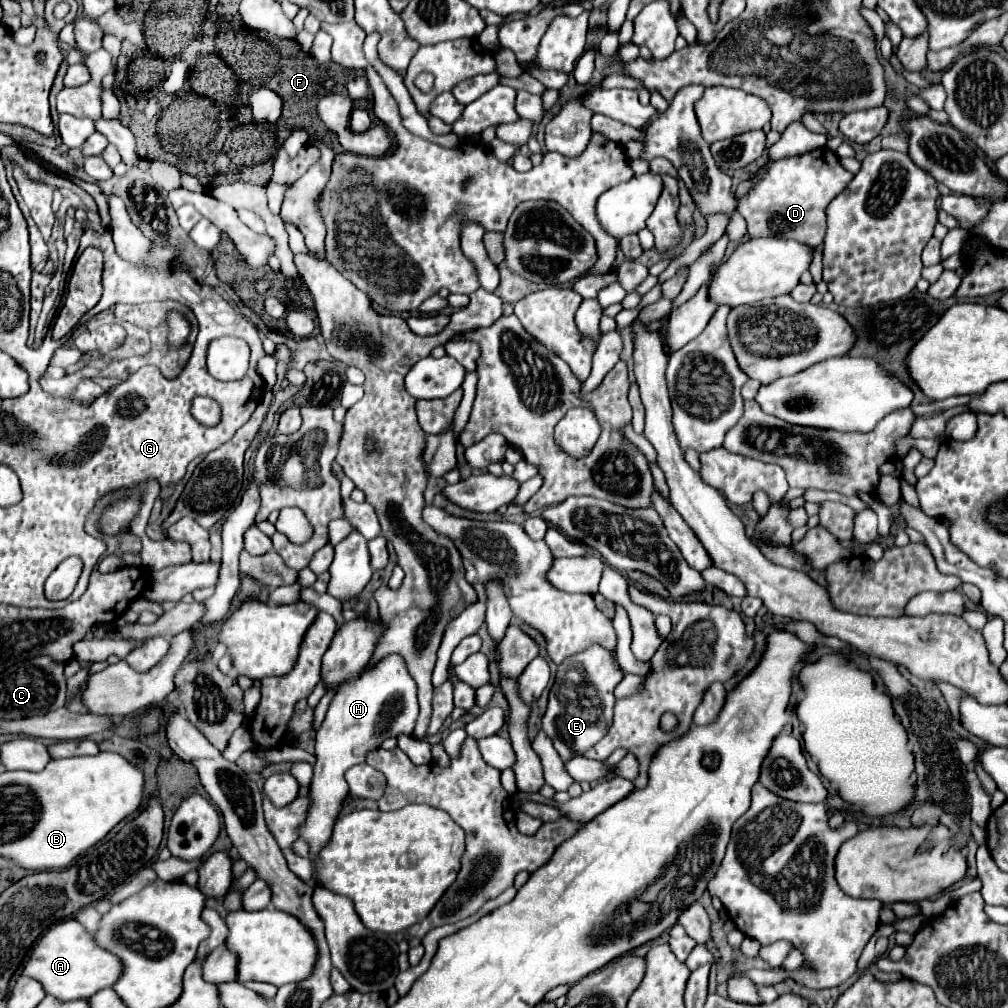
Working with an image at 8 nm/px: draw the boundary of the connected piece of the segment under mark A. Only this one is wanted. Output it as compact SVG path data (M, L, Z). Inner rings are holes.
M70 918L48 928L48 932L32 946L32 950L24 960L22 974L38 980L48 996L66 1002L66 1000L90 998L96 990L112 986L112 982L120 978L120 970L122 962L116 960L112 954L108 954L104 948L100 948L94 942L92 934Z

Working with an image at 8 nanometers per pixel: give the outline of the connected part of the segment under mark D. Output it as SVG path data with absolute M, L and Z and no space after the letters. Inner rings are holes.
M828 148L812 150L802 156L770 160L762 166L756 186L738 202L738 212L748 222L750 238L790 238L816 248L826 232L826 206L854 178Z

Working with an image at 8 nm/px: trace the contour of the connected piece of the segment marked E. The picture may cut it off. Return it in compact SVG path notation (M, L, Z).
M592 644L590 648L572 654L558 664L556 682L548 696L548 710L542 718L542 728L552 738L552 744L562 760L572 758L572 754L582 754L604 738L608 726L612 724L614 688L622 676L624 672L616 662L616 654L600 644Z

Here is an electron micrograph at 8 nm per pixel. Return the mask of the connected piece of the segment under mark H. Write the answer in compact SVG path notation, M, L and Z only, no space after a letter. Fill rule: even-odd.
M390 654L388 658L380 660L372 670L364 670L356 680L346 682L334 694L326 712L326 720L316 732L316 764L308 790L310 806L306 820L298 826L300 840L308 842L310 846L312 862L318 860L320 850L328 844L336 818L348 798L348 784L344 780L346 770L362 764L366 754L370 750L376 750L386 738L398 736L400 732L410 734L416 722L416 714L416 684L412 682L412 676L408 674L404 660L398 658L398 654Z

